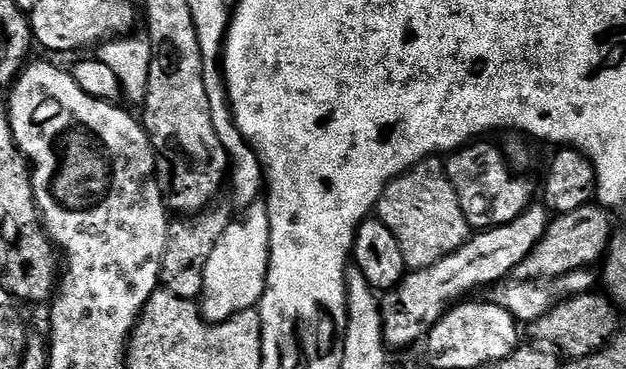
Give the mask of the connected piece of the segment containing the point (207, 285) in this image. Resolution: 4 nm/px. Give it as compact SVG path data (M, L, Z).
M255 203L245 210L244 215L239 219L231 220L230 225L220 235L220 239L212 247L212 255L208 255L208 263L202 268L202 296L200 298L200 312L207 321L213 323L216 321L227 321L232 315L236 315L245 309L253 309L261 302L262 292L266 290L266 272L270 269L270 211L265 204Z

